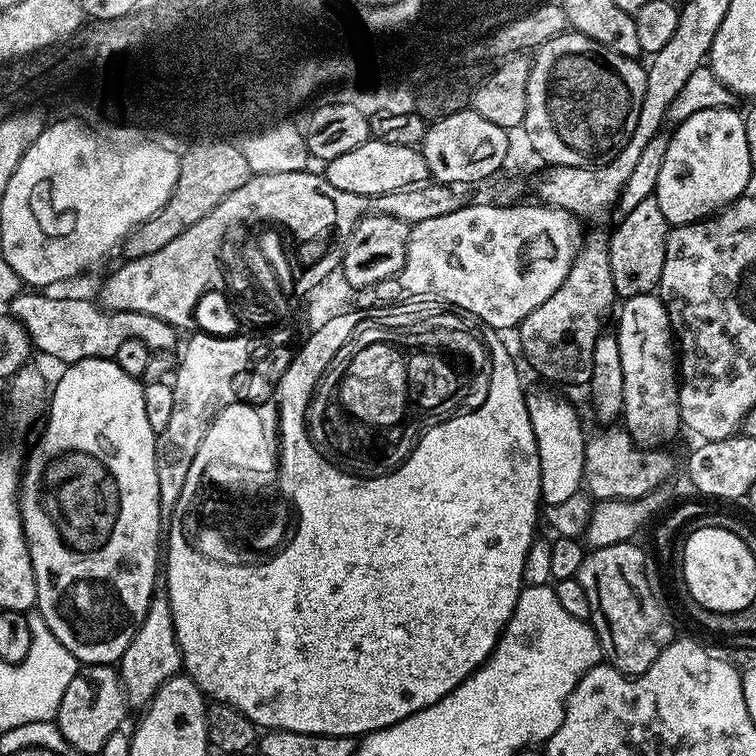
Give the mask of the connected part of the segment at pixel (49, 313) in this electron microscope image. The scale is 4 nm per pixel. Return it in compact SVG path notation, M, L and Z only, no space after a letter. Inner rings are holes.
M25 291L12 299L10 315L28 331L37 353L45 352L46 355L61 360L61 365L76 364L86 358L106 360L115 357L117 350L127 340L141 340L153 350L172 348L176 344L177 329L162 322L162 318L133 312L109 312L96 302L91 304L88 300L59 300L56 296L48 295L52 294Z

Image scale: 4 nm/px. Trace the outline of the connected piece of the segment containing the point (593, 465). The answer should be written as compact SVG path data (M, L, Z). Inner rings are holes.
M620 426L600 431L604 432L596 432L593 436L591 433L585 442L583 487L592 495L593 501L641 500L643 496L650 494L667 481L664 479L672 472L672 456L668 450L642 448L633 442L632 435Z

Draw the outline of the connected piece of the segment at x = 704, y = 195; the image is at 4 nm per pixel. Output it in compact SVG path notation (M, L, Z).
M735 107L698 110L698 114L690 114L690 118L686 118L681 124L675 125L673 132L676 133L671 133L671 135L668 136L666 158L662 158L662 170L658 170L658 182L656 183L654 195L669 225L692 224L696 220L707 220L709 216L719 212L720 209L733 204L746 190L746 182L750 182L750 178L754 175L754 166L750 162L750 150L746 147L746 126L744 125L744 117L739 111L737 113L736 111L737 109Z

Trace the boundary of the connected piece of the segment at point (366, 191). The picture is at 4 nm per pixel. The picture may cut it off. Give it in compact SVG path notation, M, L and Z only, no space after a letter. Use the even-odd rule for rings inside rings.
M373 138L362 142L362 146L354 146L354 150L338 154L338 158L327 161L323 165L322 174L330 182L330 186L338 186L338 190L363 196L390 194L394 190L419 186L429 179L428 167L419 147L395 145Z

